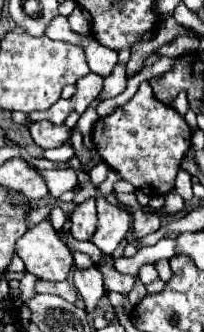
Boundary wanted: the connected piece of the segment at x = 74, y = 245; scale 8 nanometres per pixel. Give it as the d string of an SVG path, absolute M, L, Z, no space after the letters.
M60 229L60 231L58 231L58 235L66 239L66 243L68 243L68 247L70 247L70 249L76 249L76 251L82 251L82 253L88 255L95 266L98 265L98 263L100 263L100 259L104 257L102 251L100 251L96 245L90 243L90 241L86 241L86 243L82 243L82 241L74 241L74 239L72 239L72 235L70 235L70 231Z

